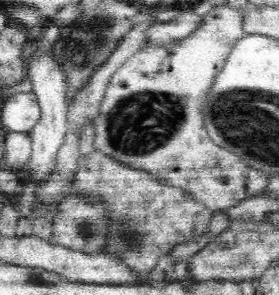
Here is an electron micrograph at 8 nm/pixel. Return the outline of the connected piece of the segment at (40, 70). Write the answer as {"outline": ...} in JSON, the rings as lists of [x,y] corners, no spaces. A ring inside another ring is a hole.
{"outline":[[[51,49],[46,53],[35,52],[29,58],[26,58],[26,75],[32,83],[32,93],[36,95],[36,100],[40,103],[40,120],[33,126],[28,135],[31,138],[32,152],[28,162],[21,168],[20,172],[23,178],[32,176],[36,187],[40,186],[44,180],[50,178],[54,172],[56,156],[62,146],[67,132],[67,100],[66,90],[68,83],[65,81],[63,72],[56,59],[51,55]]]}

